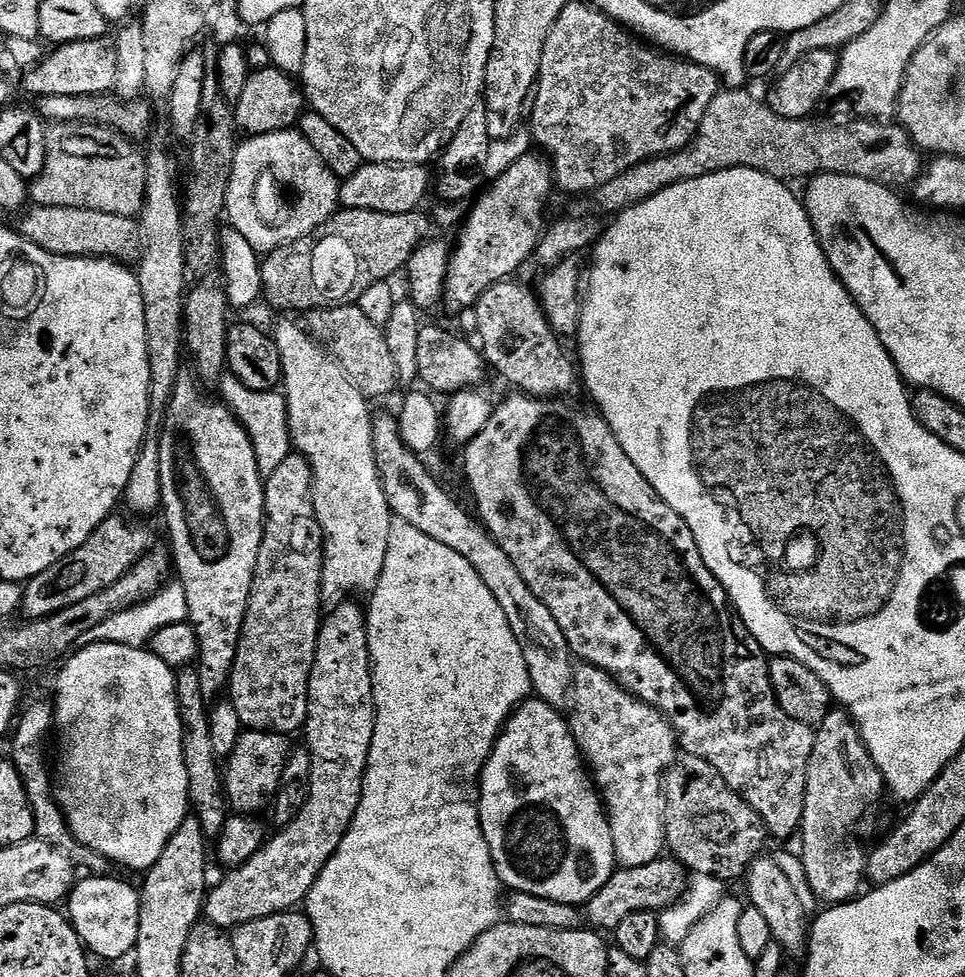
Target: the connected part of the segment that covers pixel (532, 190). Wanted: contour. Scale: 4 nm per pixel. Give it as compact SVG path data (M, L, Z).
M540 154L520 156L486 192L479 197L481 200L473 206L472 212L470 208L467 213L459 229L456 248L454 244L448 257L448 277L442 304L452 312L460 312L463 308L475 309L478 298L482 298L490 286L513 279L516 271L527 260L533 259L542 235L540 215L544 212L548 195L554 192L552 166Z

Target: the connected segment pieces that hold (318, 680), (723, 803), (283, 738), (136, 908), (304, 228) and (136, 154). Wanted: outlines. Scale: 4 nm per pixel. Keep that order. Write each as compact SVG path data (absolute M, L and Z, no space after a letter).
M340 602L332 613L323 617L320 633L316 639L314 666L308 675L308 718L304 721L303 735L308 735L310 779L308 791L299 805L300 813L264 847L240 868L231 869L228 877L207 893L203 919L225 930L235 930L241 924L258 918L270 918L270 914L299 909L307 901L310 890L322 874L326 862L338 850L350 822L360 805L364 789L364 775L368 769L368 755L376 725L376 703L372 693L372 663L368 653L368 630L366 612L352 602Z
M681 755L664 773L662 785L664 801L664 839L666 848L675 859L679 860L689 873L712 875L716 879L731 882L745 875L749 866L761 855L764 840L769 839L764 819L755 812L746 801L724 783L722 774L697 756Z
M241 731L238 746L234 746L222 768L224 794L233 813L241 816L260 814L267 806L268 799L279 793L280 775L284 773L284 767L290 759L288 739L287 735L279 732Z
M92 874L77 879L67 897L67 904L66 915L72 929L79 934L80 943L93 957L120 960L127 952L129 955L135 949L140 917L140 893L137 885L115 880L112 874Z
M289 130L253 136L245 139L236 149L236 157L232 163L232 173L230 174L230 186L226 194L226 220L234 230L238 230L238 234L242 234L242 238L246 238L246 242L250 242L250 246L256 248L257 252L267 254L273 252L275 248L281 248L290 242L294 242L298 238L310 236L314 230L318 230L318 226L322 226L329 218L336 215L341 207L340 185L341 181L336 179L334 173L326 166L326 162L322 162L322 158L318 158L318 154L314 151L314 146L310 146L310 142L306 142L306 138L300 131Z
M85 122L83 124L57 124L49 123L46 128L46 166L42 174L38 174L30 184L30 200L33 205L45 208L46 206L70 206L78 210L102 210L102 214L122 214L133 218L139 217L144 205L144 195L146 194L146 166L144 165L146 156L142 151L135 148L133 141L127 136L120 135L115 128L106 128L103 124L93 124Z

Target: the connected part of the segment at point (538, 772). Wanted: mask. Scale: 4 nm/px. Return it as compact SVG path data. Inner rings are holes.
M529 698L523 704L517 706L508 721L504 723L504 729L500 731L500 736L496 739L495 746L484 769L480 772L478 781L478 807L480 809L480 825L482 834L490 846L492 864L496 872L500 875L501 885L505 889L513 892L525 892L526 894L538 894L538 898L550 898L554 902L566 902L577 906L587 905L588 900L606 886L606 882L612 877L618 865L614 854L614 838L610 834L610 822L604 802L600 798L599 791L586 767L586 761L580 754L580 748L576 745L576 740L572 736L572 725L567 719L562 717L561 709L551 708L545 700Z

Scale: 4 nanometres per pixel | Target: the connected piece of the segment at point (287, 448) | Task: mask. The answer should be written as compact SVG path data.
M229 370L220 376L218 381L219 395L229 406L236 419L247 432L254 446L254 454L258 460L259 472L263 477L278 470L285 458L292 454L291 436L288 426L288 408L283 393L279 391L256 391L244 386L237 376Z

